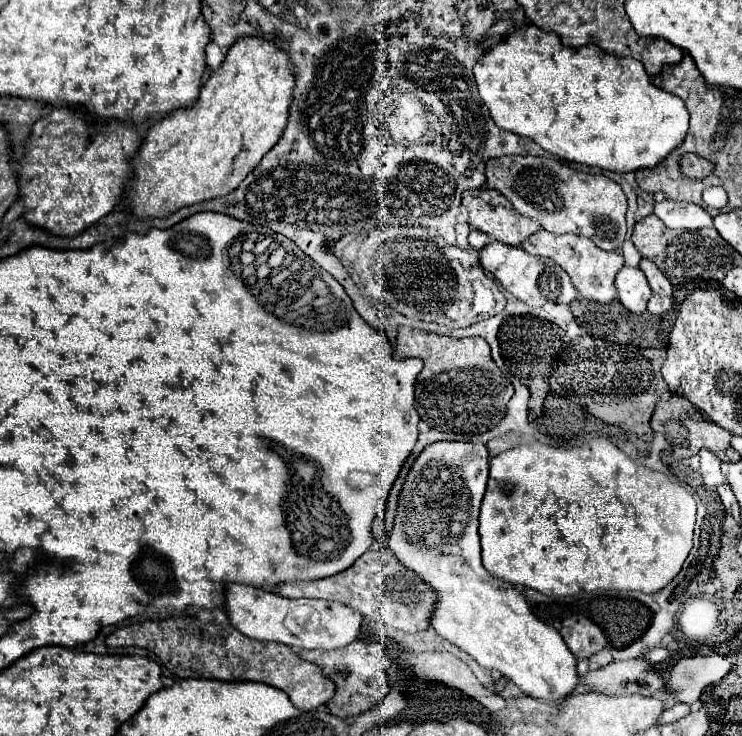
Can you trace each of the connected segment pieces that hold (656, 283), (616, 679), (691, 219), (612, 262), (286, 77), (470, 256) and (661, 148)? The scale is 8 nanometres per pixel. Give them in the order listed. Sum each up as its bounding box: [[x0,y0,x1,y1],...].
[[639,258,673,296],[579,658,663,696],[655,202,711,230],[521,230,623,304],[127,36,295,218],[331,226,507,328],[473,24,689,174]]

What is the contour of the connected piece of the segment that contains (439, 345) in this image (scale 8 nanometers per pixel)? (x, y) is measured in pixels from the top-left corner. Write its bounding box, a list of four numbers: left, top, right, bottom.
[393,326,513,434]

